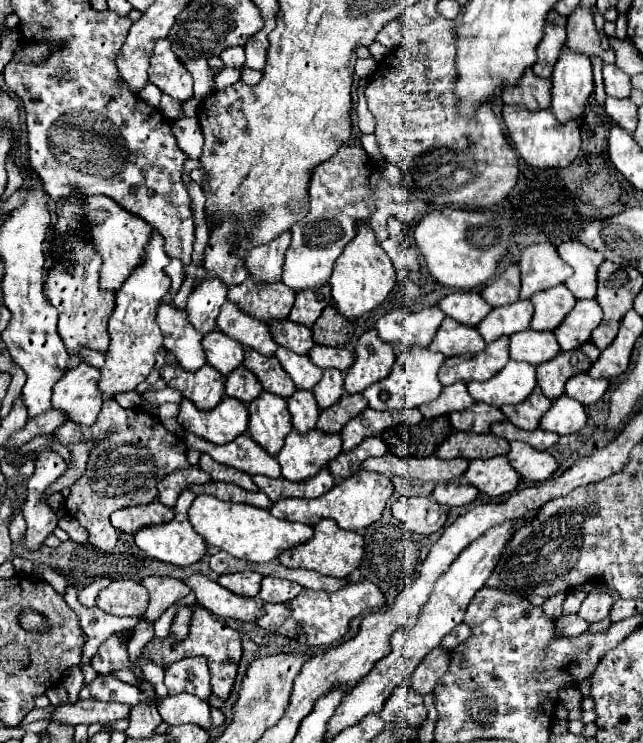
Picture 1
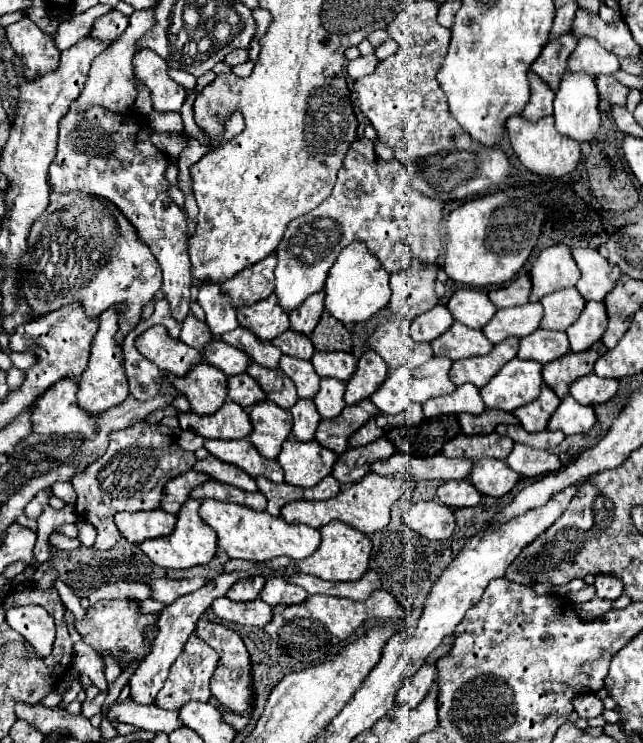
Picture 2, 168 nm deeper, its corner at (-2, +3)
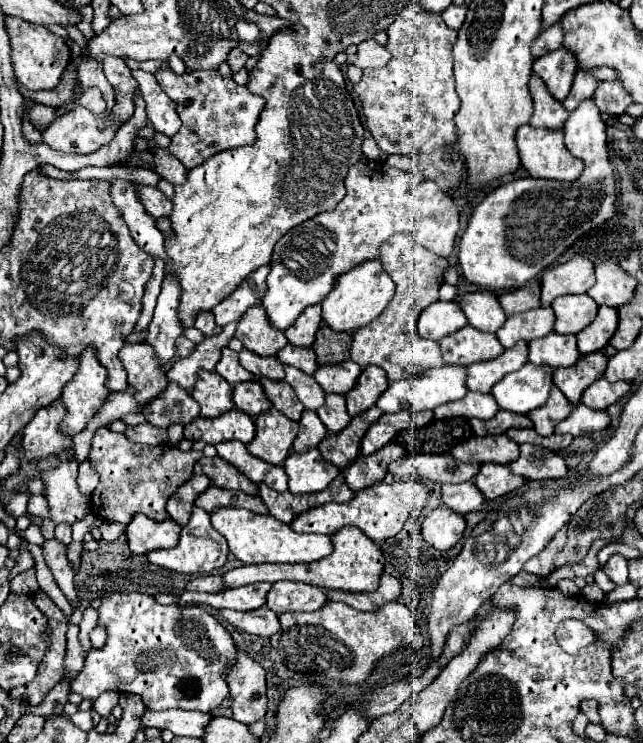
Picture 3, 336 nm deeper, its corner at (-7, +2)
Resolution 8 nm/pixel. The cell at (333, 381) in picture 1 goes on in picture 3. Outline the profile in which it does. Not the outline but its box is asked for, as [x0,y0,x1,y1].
[317,394,351,434]

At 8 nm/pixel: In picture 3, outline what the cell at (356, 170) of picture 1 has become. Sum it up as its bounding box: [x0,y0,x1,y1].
[261,156,459,330]

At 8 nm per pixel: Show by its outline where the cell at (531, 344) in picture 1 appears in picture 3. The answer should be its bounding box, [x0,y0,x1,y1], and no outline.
[529,332,581,368]

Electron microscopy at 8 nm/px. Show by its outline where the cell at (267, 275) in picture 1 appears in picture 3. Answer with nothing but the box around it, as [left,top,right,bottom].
[211,266,269,326]

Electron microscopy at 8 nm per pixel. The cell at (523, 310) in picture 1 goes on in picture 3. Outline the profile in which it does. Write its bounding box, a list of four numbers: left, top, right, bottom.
[497,308,553,348]

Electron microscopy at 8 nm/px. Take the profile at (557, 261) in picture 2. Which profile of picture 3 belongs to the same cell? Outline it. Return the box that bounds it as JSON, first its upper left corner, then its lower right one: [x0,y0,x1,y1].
[541,256,595,306]

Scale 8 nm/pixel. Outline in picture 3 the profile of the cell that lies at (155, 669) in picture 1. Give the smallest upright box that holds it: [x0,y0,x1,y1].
[187,576,225,592]

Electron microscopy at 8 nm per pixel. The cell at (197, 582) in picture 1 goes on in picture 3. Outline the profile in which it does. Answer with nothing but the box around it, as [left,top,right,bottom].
[221,606,279,638]

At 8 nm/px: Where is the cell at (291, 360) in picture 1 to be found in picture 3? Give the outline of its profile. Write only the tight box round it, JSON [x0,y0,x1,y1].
[285,366,325,410]

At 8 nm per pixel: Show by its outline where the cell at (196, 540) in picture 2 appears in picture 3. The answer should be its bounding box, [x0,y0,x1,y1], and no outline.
[147,506,229,574]

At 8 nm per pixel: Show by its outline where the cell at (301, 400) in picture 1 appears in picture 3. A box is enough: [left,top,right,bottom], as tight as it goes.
[293,410,327,452]

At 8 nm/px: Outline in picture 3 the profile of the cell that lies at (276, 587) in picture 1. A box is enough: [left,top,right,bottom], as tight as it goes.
[267,582,327,614]

